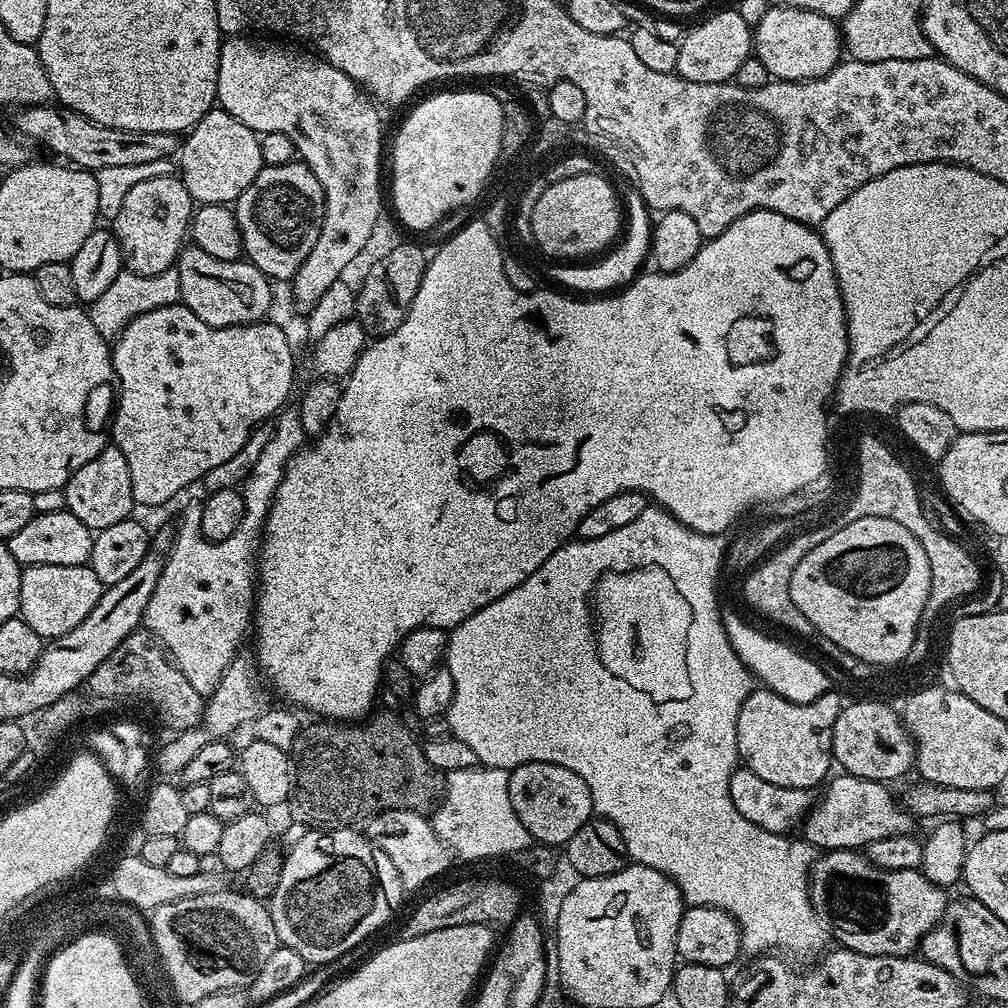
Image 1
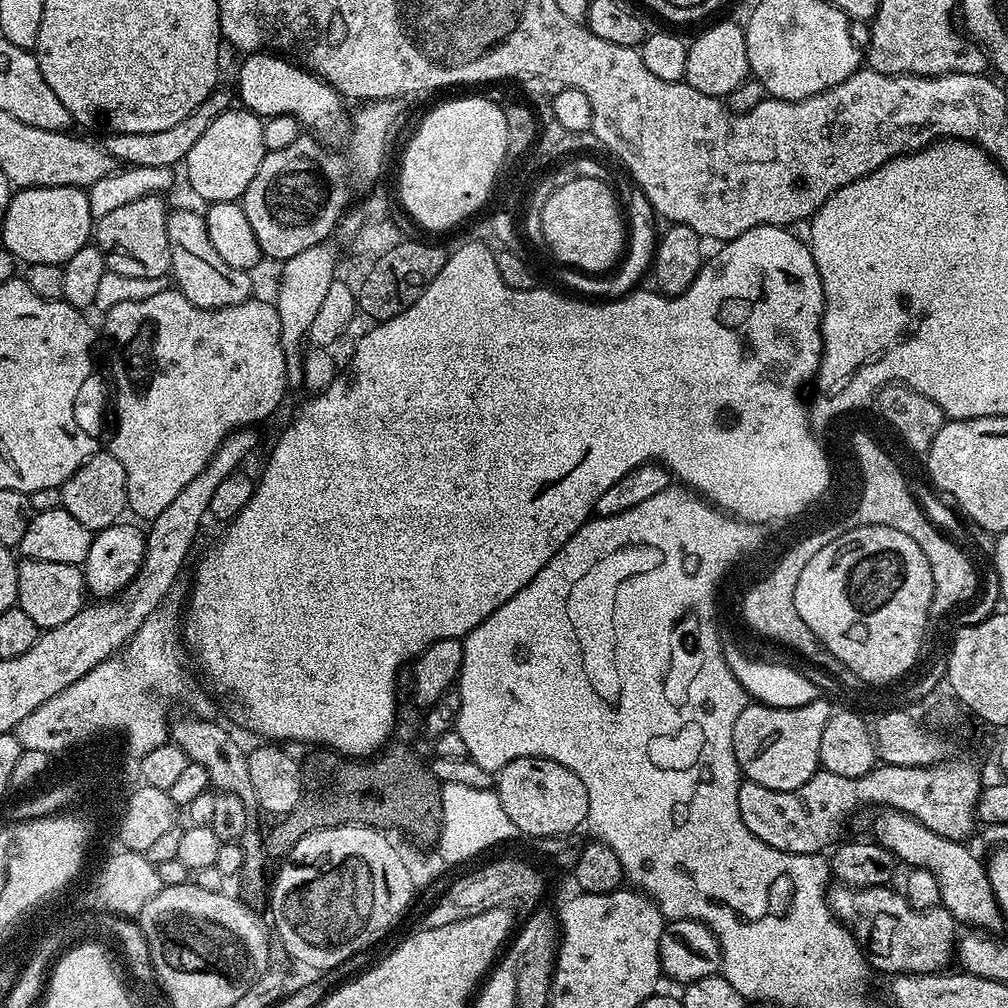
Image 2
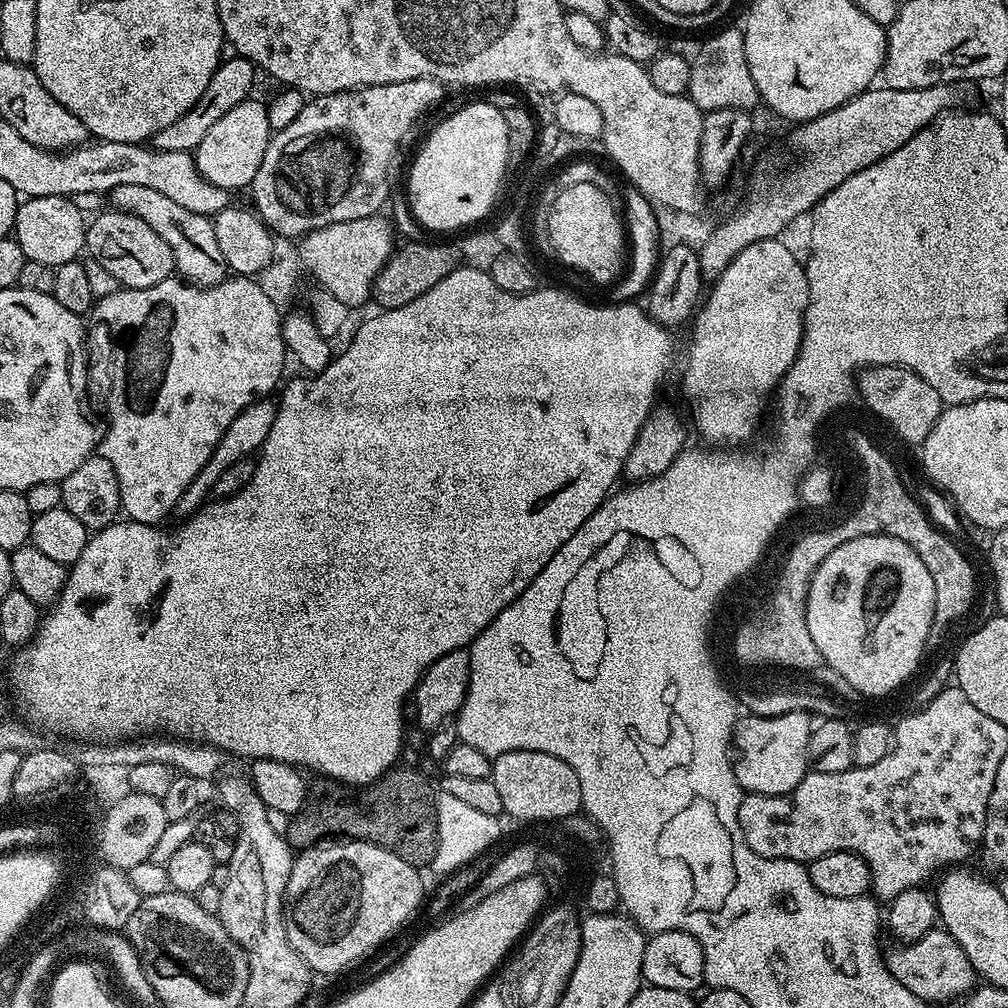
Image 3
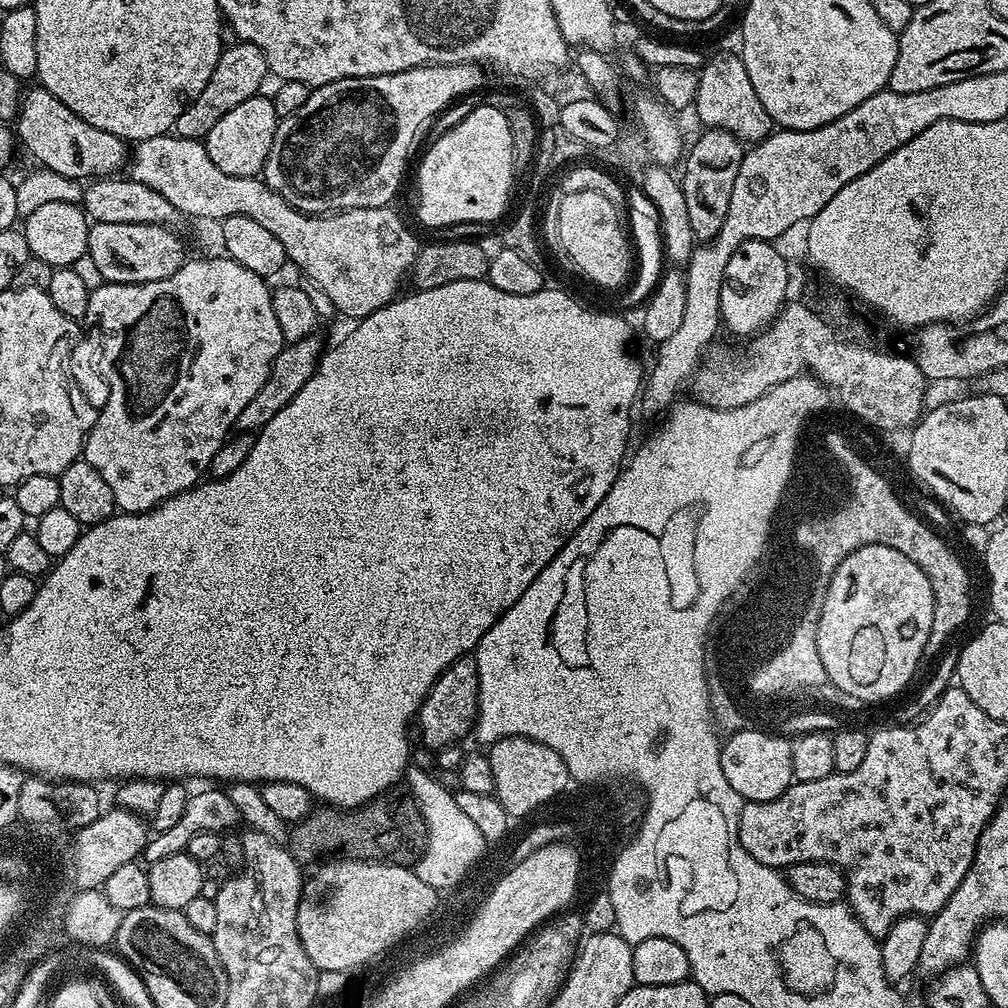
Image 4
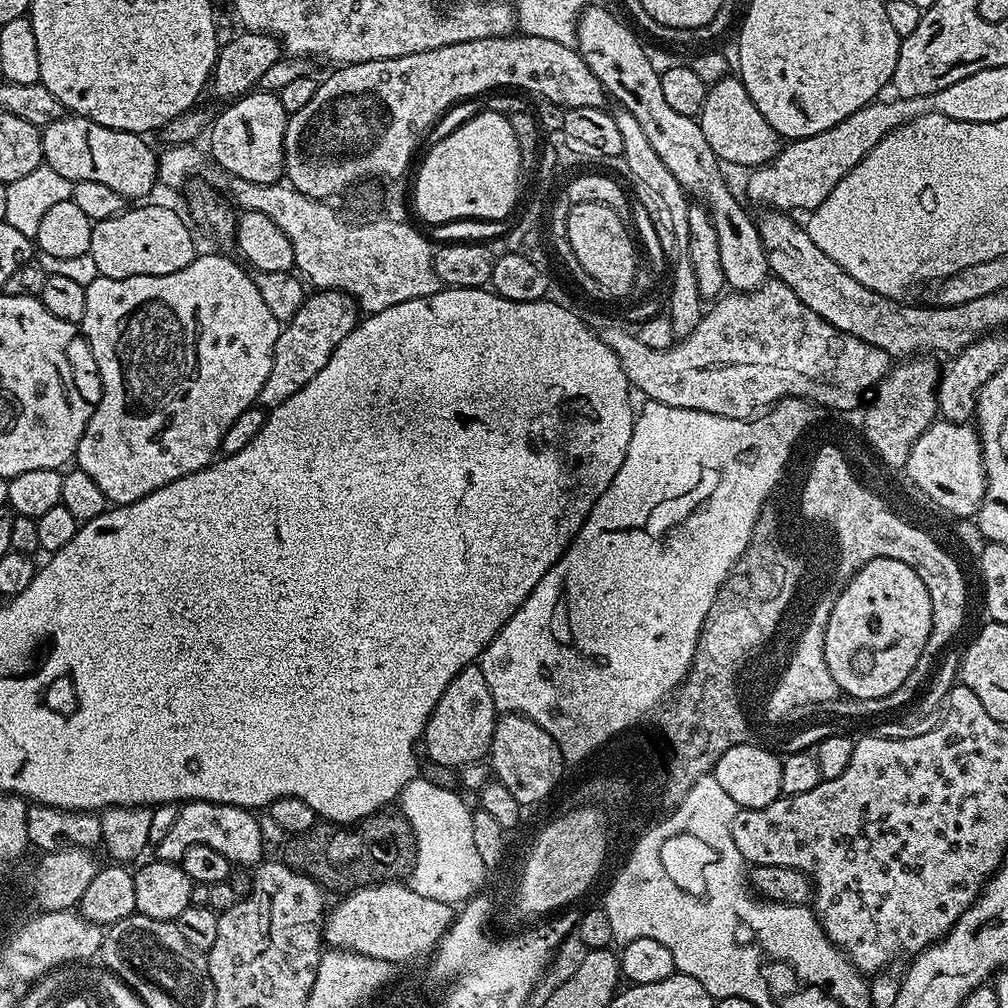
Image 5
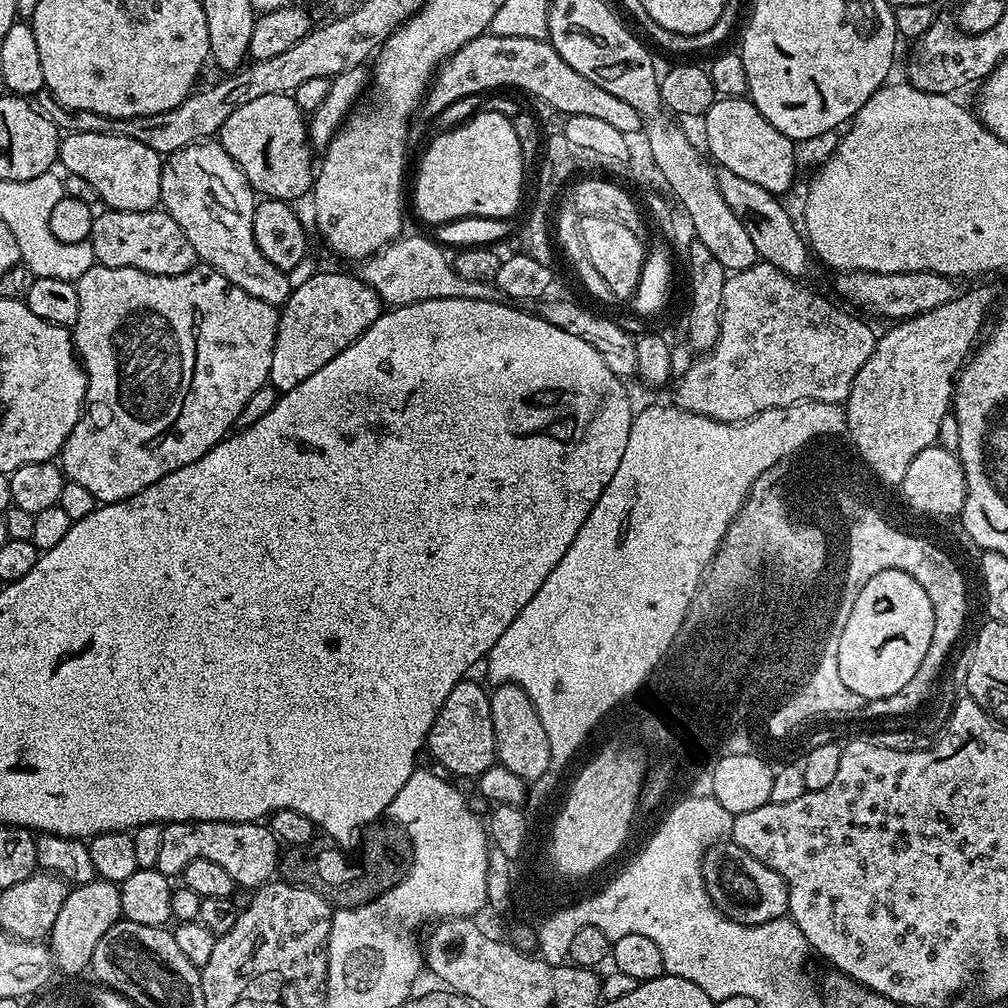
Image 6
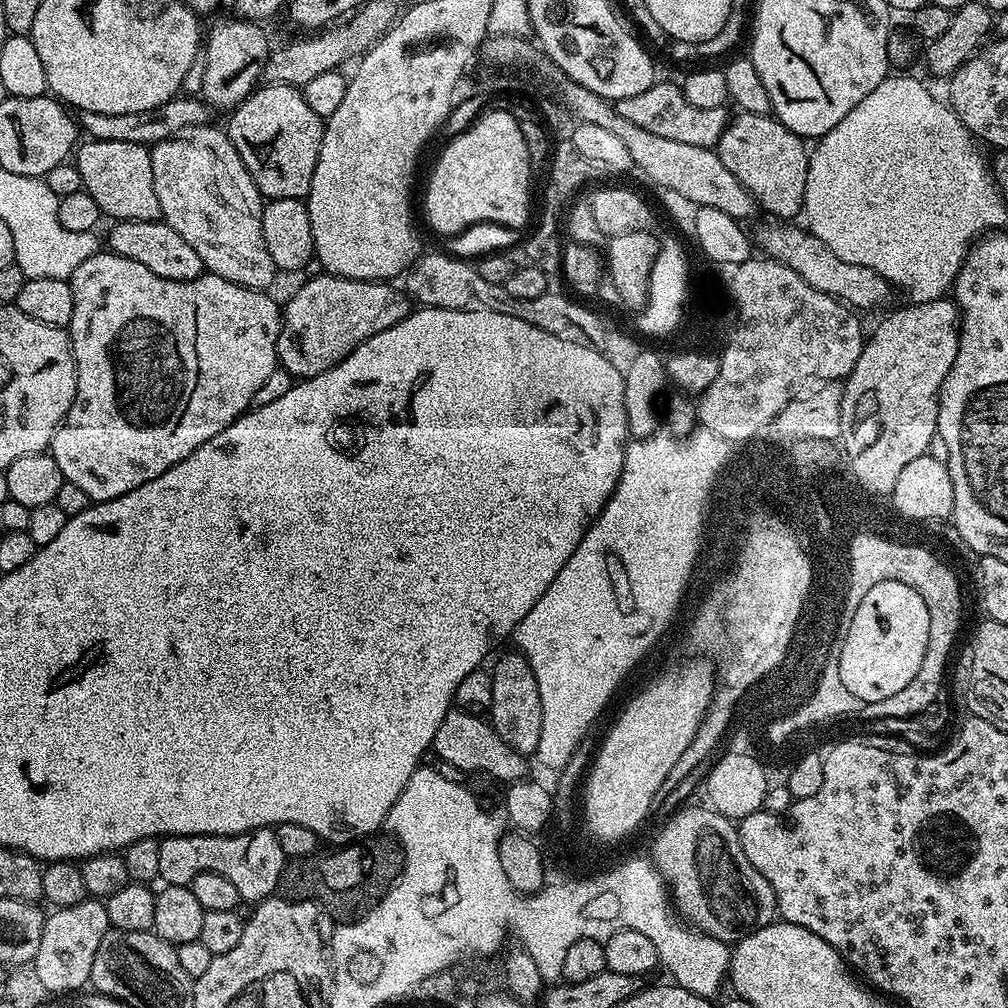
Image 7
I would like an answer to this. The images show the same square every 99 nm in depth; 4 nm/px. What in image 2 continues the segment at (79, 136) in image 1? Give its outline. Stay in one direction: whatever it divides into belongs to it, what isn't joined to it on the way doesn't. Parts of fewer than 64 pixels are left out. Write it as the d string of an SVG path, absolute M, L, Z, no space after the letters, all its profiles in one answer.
M224 86L217 87L216 91L208 95L206 102L202 102L202 106L198 106L193 112L186 114L186 118L182 118L182 122L177 122L175 126L170 126L170 130L162 130L161 132L114 132L105 135L106 138L102 140L102 147L112 155L113 160L120 166L175 169L177 166L183 165L184 160L190 154L190 146L194 146L194 142L198 142L198 138L202 138L206 126L210 126L210 122L214 118L218 118L233 107L234 96L231 91L229 92L224 89Z

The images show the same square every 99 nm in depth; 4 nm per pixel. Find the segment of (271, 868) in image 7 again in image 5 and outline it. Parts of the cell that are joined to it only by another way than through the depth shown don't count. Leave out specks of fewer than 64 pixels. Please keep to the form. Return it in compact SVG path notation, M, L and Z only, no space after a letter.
M189 800L181 803L179 809L173 828L166 833L166 838L162 838L162 842L154 845L155 859L175 864L182 858L182 854L186 854L186 850L190 850L190 846L210 846L218 850L218 854L226 854L234 866L256 866L265 859L262 830L255 811L229 804L211 804L205 800Z

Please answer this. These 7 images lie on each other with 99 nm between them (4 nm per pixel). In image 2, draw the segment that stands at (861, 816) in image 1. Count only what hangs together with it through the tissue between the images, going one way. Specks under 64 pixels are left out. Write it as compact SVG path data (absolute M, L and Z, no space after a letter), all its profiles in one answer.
M880 810L872 820L871 839L896 855L897 861L908 863L912 868L927 868L936 876L940 891L940 904L964 926L976 930L996 930L1002 923L1000 907L988 877L988 869L983 859L979 860L967 847L967 843L950 838L942 838L942 834L934 834L922 822L918 822L905 812Z

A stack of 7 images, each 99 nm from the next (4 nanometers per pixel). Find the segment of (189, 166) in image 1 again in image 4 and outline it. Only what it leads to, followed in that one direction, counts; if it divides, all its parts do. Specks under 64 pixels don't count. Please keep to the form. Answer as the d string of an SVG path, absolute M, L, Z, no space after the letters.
M257 94L246 98L246 102L241 102L239 106L234 106L230 114L222 114L214 130L210 130L202 143L210 154L210 162L214 162L218 170L235 176L259 177L270 154L277 123L278 117L271 99L267 95Z

